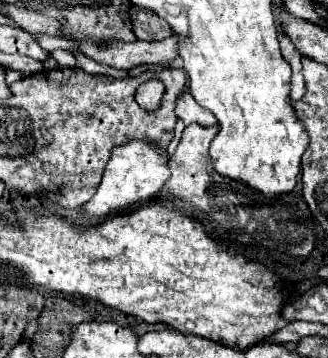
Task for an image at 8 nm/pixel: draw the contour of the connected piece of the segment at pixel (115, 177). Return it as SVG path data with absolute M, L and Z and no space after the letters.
M130 141L126 145L120 145L112 151L112 157L104 169L104 177L96 195L88 203L84 203L82 207L84 215L88 219L96 217L96 221L102 221L118 211L140 205L142 201L152 199L162 189L168 177L170 177L170 171L168 171L166 153L154 151L154 147L144 141Z

